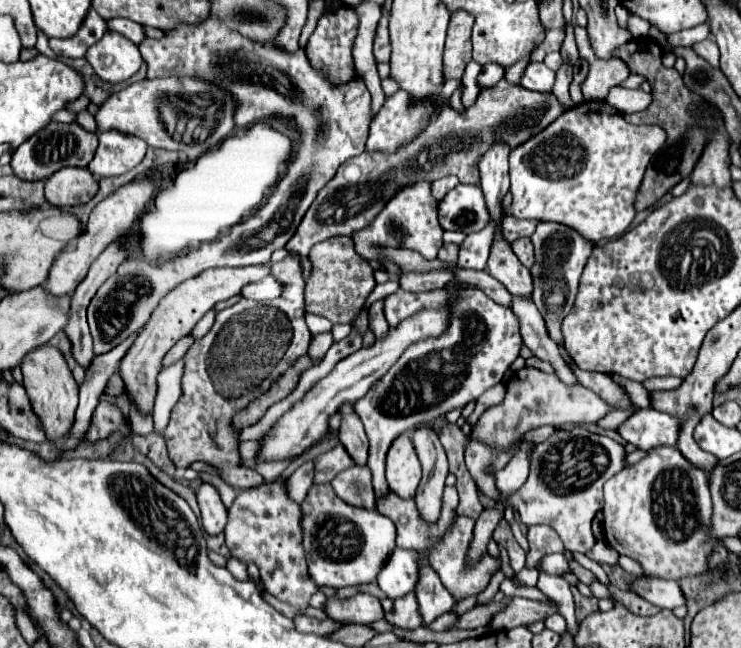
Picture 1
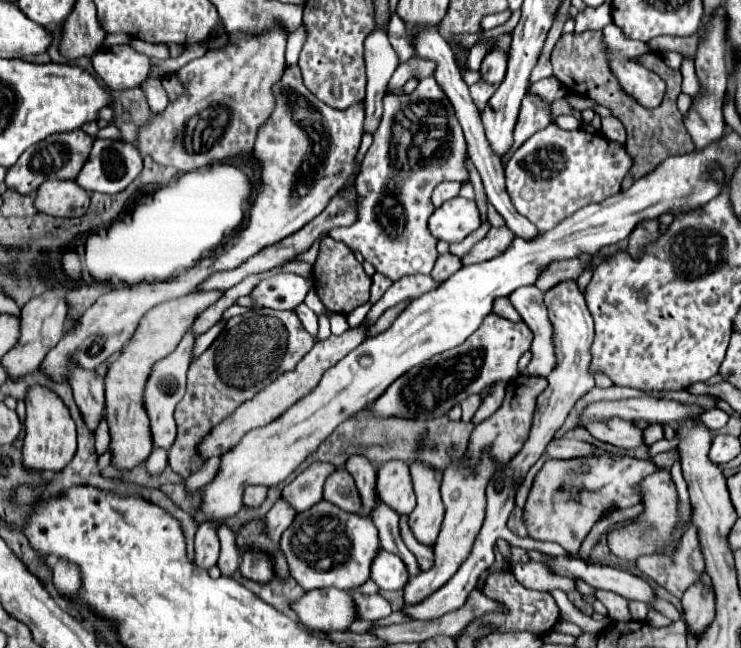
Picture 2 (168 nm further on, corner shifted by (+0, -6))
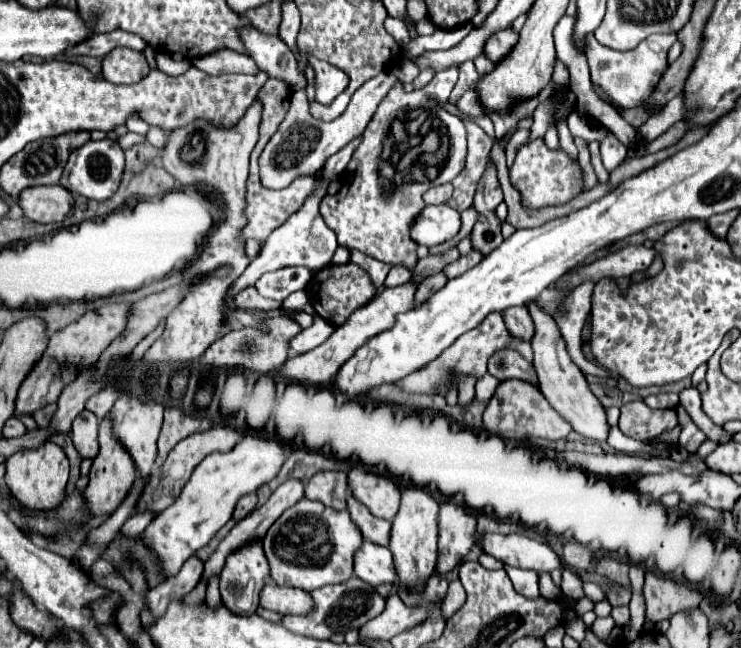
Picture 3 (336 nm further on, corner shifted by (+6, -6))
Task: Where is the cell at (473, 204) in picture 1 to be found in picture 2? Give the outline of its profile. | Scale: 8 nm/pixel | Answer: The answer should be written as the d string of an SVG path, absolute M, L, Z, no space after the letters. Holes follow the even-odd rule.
M453 197L433 211L429 217L429 231L435 239L457 243L463 241L481 225L475 201Z

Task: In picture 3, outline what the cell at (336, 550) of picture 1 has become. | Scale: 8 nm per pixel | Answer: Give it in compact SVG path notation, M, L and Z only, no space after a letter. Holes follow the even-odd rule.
M301 499L289 507L263 537L263 549L271 565L271 579L277 585L315 591L323 585L335 585L351 579L355 551L363 535L351 521L349 511L335 511L319 501Z

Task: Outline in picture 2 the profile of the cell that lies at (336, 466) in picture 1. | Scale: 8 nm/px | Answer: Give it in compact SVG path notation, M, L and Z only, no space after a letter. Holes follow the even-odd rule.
M313 463L303 473L299 473L289 485L283 487L281 499L287 501L297 513L307 511L323 499L323 483L333 473L335 467L329 463Z

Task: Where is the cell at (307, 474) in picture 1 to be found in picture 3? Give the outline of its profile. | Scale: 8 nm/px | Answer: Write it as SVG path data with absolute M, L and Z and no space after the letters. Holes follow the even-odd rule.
M263 543L235 551L221 571L221 599L237 615L251 615L259 607L259 593L271 579Z

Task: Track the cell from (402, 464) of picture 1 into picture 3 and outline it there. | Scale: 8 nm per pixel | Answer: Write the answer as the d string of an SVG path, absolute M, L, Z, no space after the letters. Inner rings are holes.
M353 467L353 471L349 471L349 487L375 517L391 521L397 515L401 493L391 477L377 475L365 467Z

